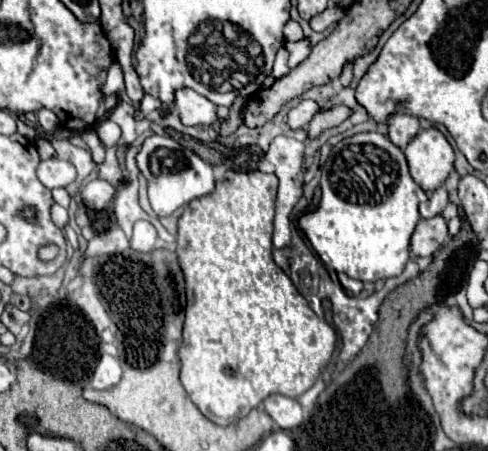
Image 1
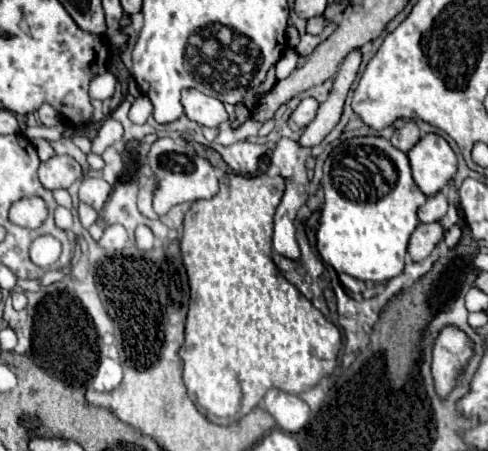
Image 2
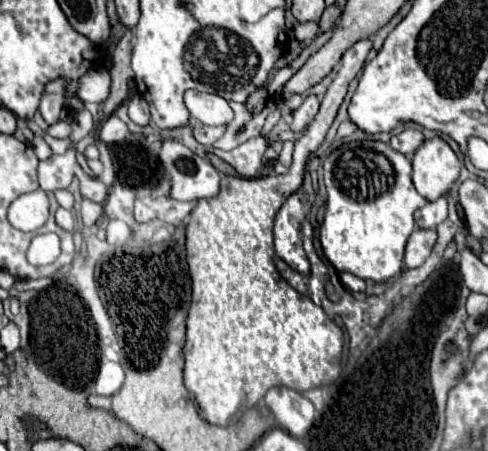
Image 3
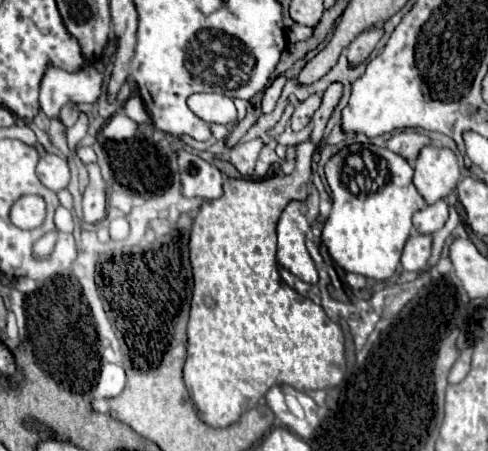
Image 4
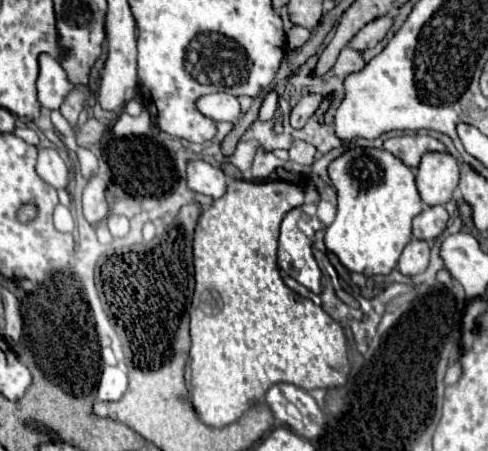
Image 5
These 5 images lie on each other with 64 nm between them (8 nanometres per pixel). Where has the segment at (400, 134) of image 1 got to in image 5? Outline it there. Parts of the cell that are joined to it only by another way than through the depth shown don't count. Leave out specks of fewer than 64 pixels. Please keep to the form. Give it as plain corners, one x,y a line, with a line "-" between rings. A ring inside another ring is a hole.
428,134
394,136
394,138
388,138
384,142
384,148
388,152
392,152
396,158
400,158
410,168
418,166
418,162
420,162
420,158
422,158
424,152
430,152
430,150
432,152
436,152
436,150
442,152
444,150
444,146
436,138
432,138

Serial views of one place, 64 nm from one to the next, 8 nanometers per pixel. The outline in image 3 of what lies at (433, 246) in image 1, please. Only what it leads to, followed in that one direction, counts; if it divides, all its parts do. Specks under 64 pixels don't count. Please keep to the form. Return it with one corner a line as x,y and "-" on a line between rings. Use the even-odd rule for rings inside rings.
416,228
406,244
406,256
404,256
406,268
422,266
424,260
430,256
436,238
438,234
434,228

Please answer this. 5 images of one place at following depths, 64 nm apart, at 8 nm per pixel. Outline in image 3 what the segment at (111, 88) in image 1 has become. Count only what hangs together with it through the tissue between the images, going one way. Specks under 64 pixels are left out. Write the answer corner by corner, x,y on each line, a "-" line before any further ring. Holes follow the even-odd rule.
96,68
92,72
88,72
82,80
80,80
80,90
78,96
88,104
88,102
104,102
110,96
110,74
104,68

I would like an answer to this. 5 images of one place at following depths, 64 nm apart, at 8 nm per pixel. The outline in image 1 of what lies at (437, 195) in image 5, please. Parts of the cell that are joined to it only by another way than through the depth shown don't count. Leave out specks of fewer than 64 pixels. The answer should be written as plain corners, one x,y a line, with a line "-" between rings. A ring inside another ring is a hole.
438,128
420,130
408,142
404,154
414,182
424,192
432,192
442,186
454,168
454,150

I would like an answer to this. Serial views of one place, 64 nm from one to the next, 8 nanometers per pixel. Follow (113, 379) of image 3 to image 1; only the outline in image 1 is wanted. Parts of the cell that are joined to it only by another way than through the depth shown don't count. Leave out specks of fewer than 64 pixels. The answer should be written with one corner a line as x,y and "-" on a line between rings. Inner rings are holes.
102,354
92,372
90,386
96,390
106,390
106,388
112,388
120,380
120,376
122,376
120,362
110,354

